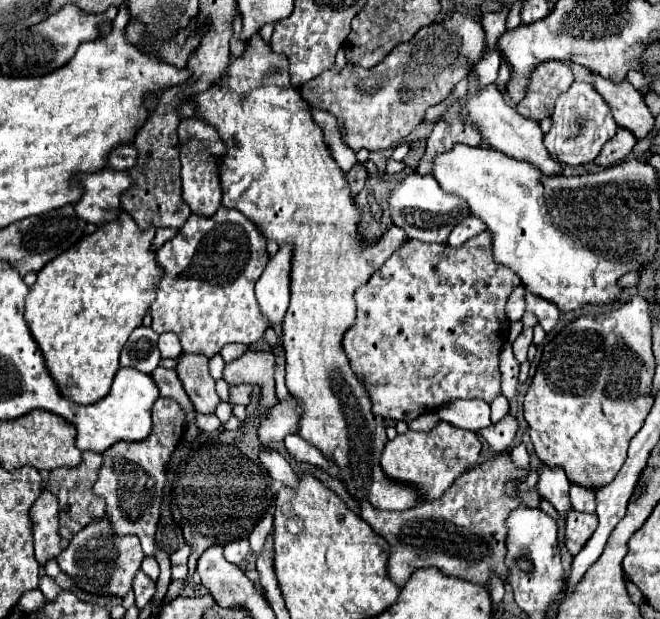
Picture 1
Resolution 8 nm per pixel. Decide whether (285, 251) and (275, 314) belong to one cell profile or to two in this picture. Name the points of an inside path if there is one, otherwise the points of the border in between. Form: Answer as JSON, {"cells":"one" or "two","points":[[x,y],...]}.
{"cells":"one","points":[[274,299],[269,310],[274,314]]}

